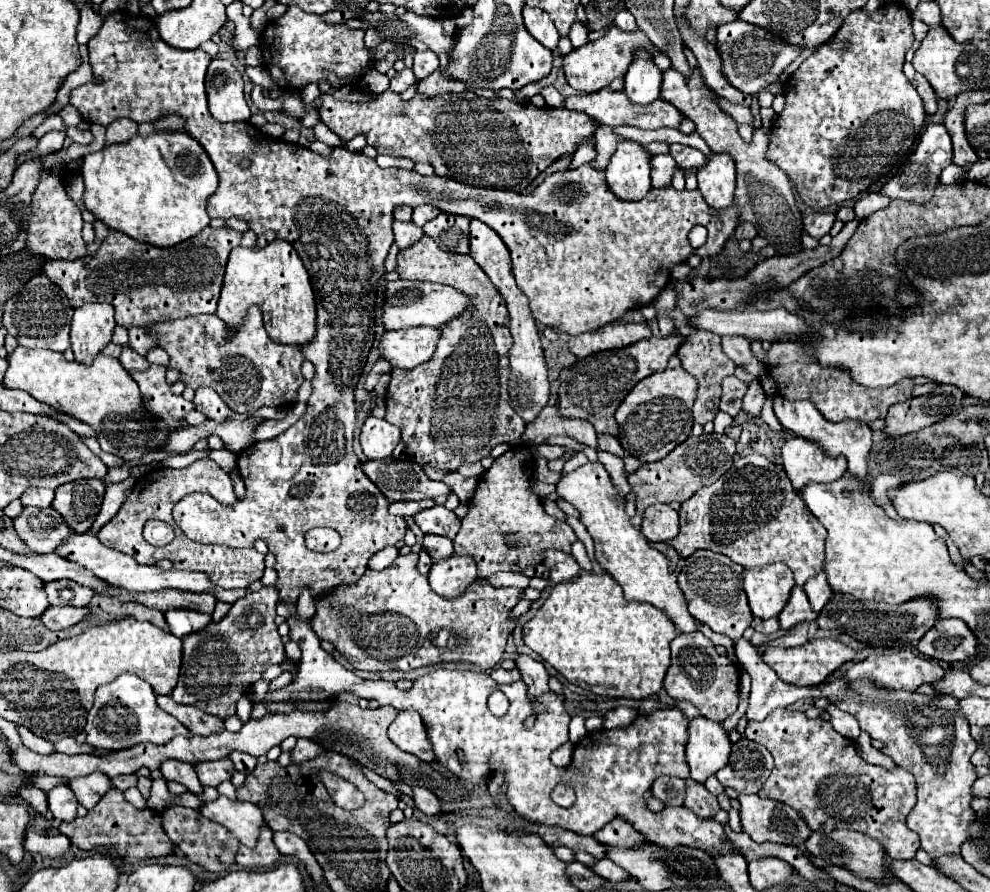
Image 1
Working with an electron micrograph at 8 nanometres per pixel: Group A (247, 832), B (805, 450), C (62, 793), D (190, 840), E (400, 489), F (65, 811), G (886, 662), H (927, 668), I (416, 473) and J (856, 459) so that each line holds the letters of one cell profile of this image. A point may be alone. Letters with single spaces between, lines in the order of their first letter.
A
B
C F
D
E I
G H
J

